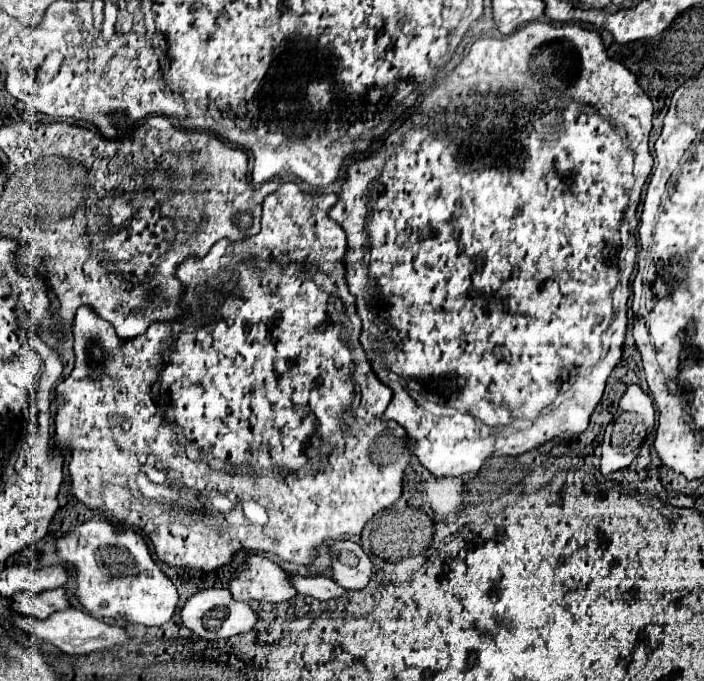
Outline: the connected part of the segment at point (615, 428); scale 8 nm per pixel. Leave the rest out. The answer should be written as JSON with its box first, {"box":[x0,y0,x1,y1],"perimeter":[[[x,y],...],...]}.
{"box":[600,385,654,475],"perimeter":[[[630,385],[626,389],[626,393],[620,399],[618,411],[612,419],[612,423],[608,425],[606,433],[604,433],[604,443],[602,443],[602,457],[600,457],[600,471],[602,475],[608,475],[612,471],[624,469],[628,467],[634,457],[638,455],[638,447],[644,441],[644,437],[648,435],[648,429],[654,427],[654,403],[652,397],[642,391],[638,385]]]}

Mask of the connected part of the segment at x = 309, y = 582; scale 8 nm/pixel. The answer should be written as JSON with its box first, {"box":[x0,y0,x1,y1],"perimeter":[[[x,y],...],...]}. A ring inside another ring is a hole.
{"box":[292,575,348,601],"perimeter":[[[292,575],[292,583],[296,587],[298,593],[302,595],[310,595],[314,599],[320,601],[328,601],[328,599],[336,599],[348,593],[348,589],[344,589],[342,585],[338,587],[338,583],[330,577],[322,577],[322,575],[314,575],[314,577],[302,577],[302,575]]]}

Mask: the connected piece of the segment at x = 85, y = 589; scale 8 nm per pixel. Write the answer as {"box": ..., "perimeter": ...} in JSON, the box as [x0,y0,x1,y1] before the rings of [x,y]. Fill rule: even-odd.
{"box":[56,517,180,625],"perimeter":[[[94,517],[82,525],[74,527],[68,535],[60,537],[56,547],[60,553],[60,563],[64,563],[72,571],[76,571],[76,579],[78,579],[76,595],[80,597],[80,603],[88,609],[88,613],[92,613],[94,617],[126,619],[130,623],[140,623],[140,625],[164,625],[172,619],[178,599],[180,599],[176,585],[154,563],[146,541],[136,531],[114,527],[106,519]]]}

